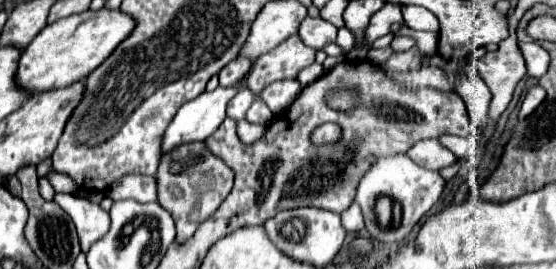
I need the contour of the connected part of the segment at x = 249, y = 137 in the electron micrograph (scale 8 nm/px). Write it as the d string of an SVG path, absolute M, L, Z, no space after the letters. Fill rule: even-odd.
M247 120L237 122L237 134L241 136L241 140L243 140L245 144L251 144L251 142L259 140L259 138L263 136L263 130L265 130L265 126L251 124L251 122L247 122Z

